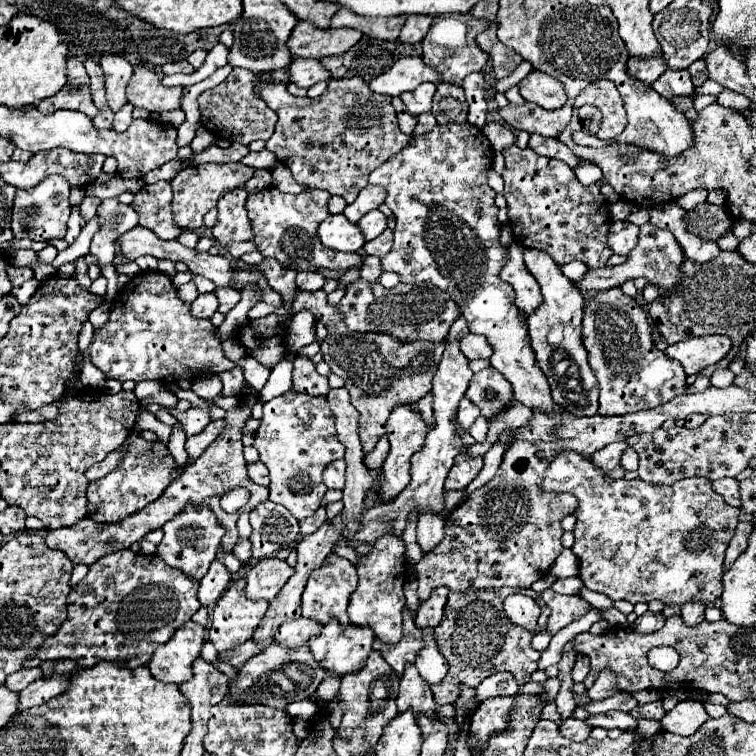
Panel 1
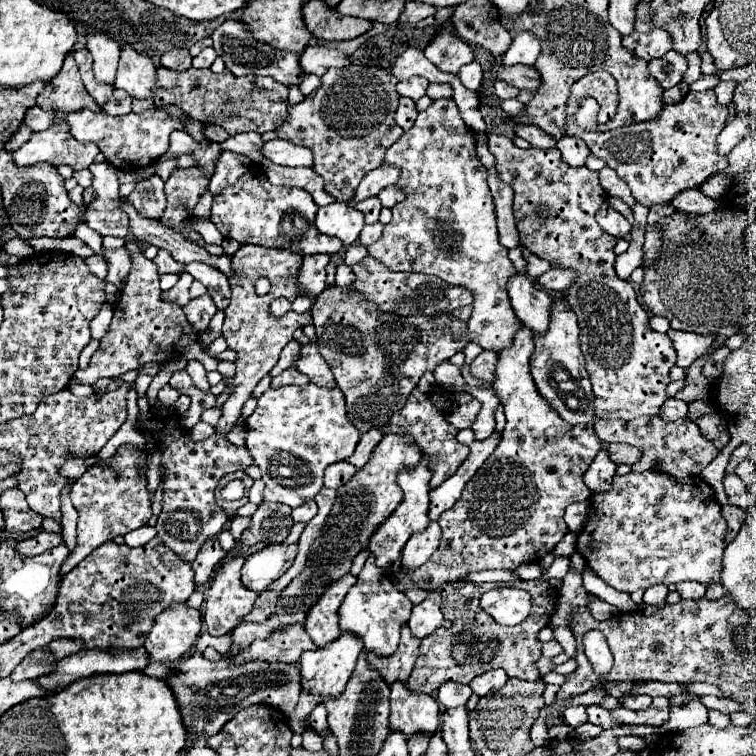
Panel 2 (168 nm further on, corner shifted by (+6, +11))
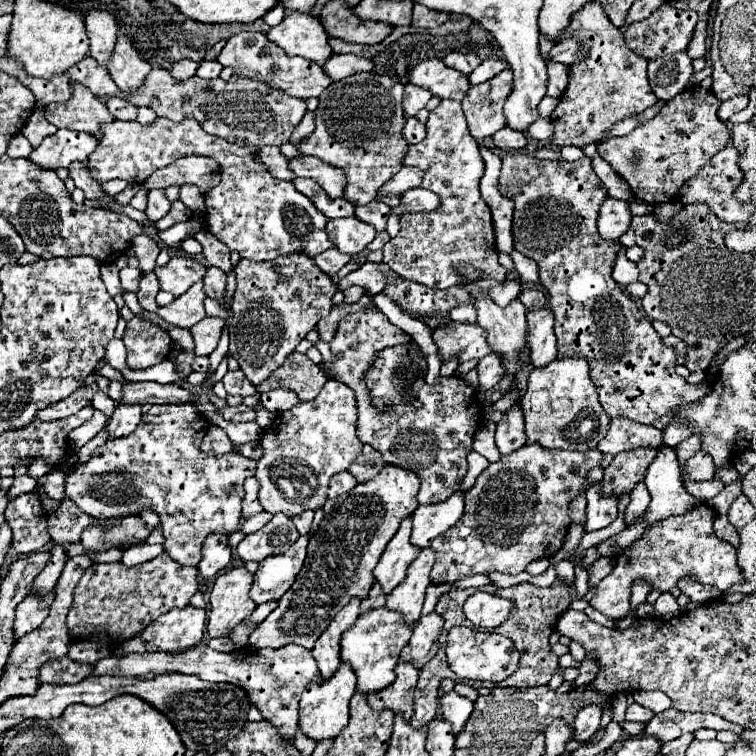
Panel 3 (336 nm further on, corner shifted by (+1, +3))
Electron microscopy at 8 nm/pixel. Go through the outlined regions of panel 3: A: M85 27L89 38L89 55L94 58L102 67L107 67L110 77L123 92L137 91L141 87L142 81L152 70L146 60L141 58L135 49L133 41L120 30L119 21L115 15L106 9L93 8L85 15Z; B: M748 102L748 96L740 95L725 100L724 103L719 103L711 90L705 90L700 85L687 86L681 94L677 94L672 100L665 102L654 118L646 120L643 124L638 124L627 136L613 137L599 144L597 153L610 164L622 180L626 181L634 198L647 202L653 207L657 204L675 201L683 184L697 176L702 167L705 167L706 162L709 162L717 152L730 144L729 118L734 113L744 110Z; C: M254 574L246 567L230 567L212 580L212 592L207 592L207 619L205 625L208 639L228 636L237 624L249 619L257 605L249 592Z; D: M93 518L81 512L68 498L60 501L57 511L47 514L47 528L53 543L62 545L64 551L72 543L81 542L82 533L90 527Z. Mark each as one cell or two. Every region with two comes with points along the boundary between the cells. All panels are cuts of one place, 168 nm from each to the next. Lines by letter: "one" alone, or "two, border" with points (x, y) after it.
A: two, border (120, 30), (116, 34), (114, 46), (106, 64), (107, 66)
B: two, border (720, 103), (716, 114), (727, 123)
C: one
D: one

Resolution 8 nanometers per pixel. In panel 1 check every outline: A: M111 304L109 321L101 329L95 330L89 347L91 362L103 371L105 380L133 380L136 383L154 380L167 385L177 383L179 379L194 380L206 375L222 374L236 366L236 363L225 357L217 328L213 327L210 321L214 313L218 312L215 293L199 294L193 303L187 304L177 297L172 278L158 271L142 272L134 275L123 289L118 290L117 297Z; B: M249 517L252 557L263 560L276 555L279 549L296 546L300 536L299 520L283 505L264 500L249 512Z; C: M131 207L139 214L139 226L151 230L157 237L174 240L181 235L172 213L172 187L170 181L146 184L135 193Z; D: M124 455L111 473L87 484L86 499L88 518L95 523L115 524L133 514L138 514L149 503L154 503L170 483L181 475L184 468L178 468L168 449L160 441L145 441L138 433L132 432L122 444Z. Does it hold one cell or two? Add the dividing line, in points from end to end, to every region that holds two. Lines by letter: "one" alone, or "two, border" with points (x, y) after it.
A: two, border (190, 304), (189, 310), (193, 316), (209, 320)
B: one
C: one
D: one

